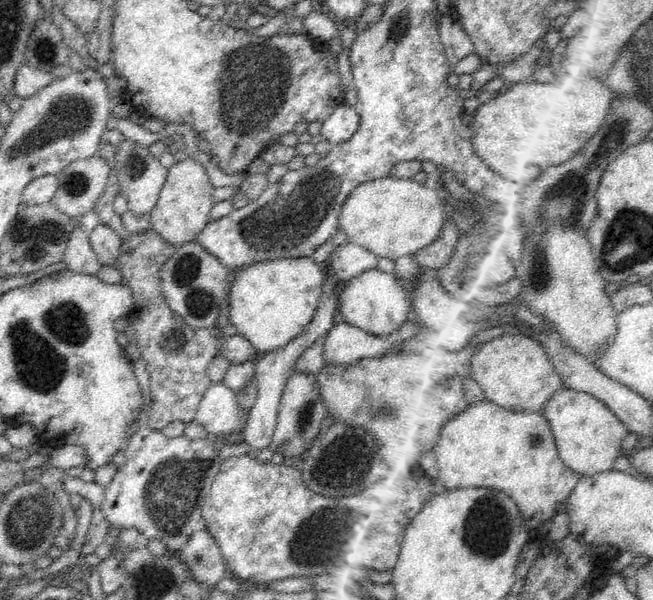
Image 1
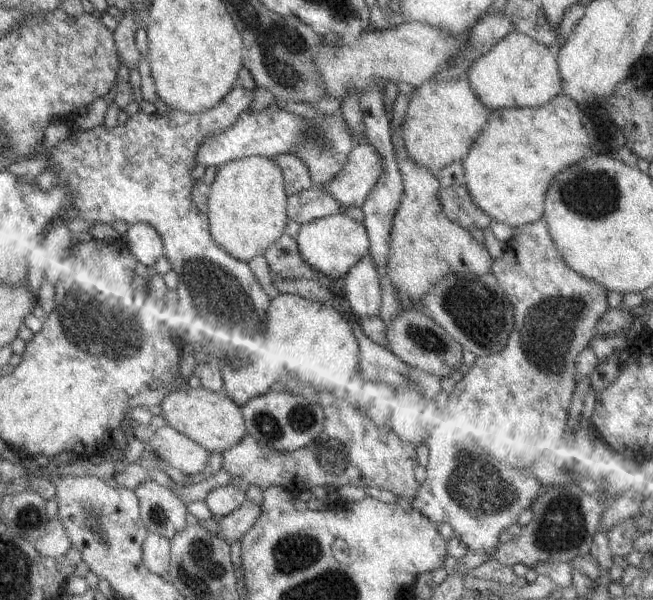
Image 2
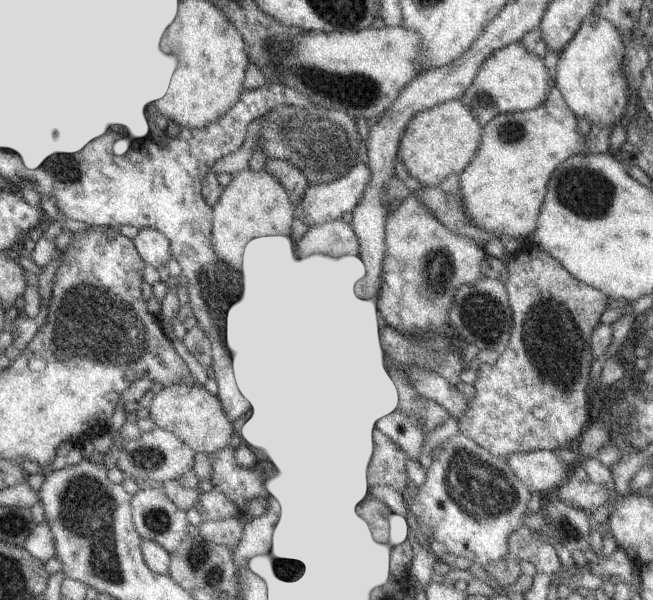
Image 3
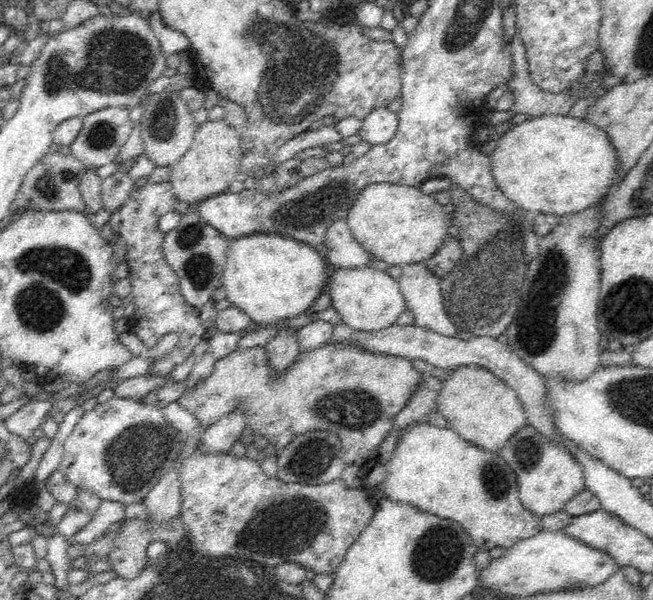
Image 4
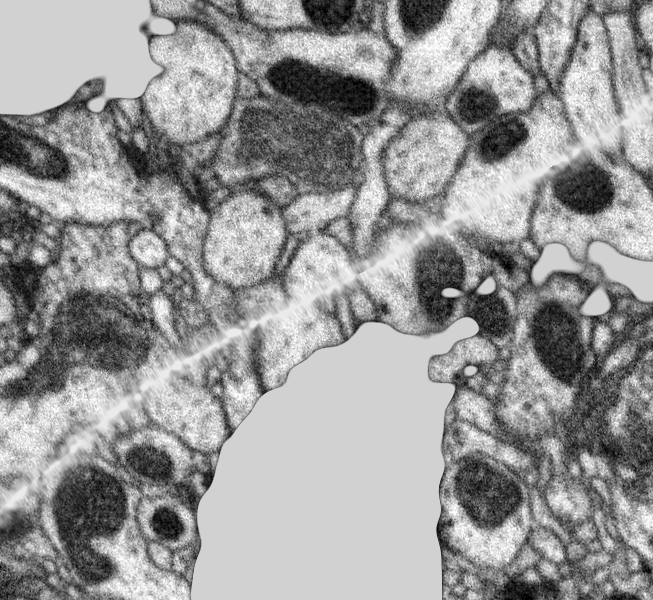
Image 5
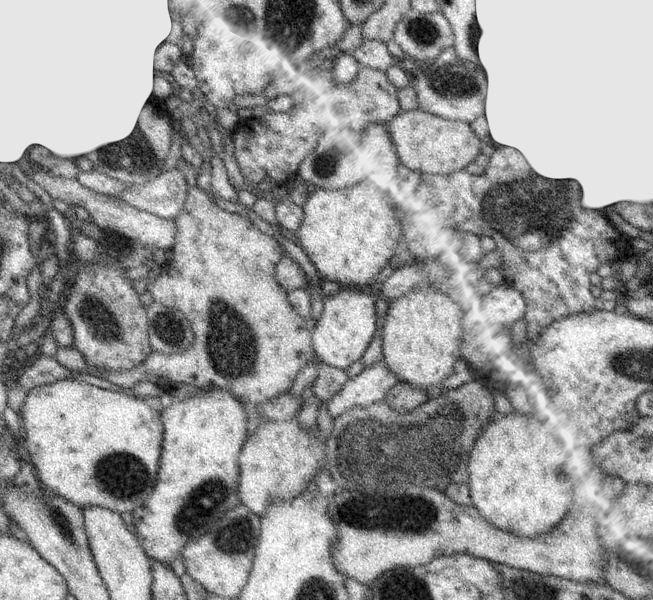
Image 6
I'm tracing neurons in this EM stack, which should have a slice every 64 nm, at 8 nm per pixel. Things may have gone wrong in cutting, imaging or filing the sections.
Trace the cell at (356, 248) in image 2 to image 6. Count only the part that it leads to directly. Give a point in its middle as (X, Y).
(345, 329)

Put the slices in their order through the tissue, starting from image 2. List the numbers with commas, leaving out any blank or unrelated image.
2, 1, 3, 4, 5, 6

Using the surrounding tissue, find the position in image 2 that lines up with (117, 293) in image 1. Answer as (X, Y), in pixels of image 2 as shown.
(275, 501)

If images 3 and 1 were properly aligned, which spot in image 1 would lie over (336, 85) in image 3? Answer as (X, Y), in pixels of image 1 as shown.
(541, 258)

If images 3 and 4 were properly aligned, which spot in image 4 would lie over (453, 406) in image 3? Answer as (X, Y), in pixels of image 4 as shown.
(222, 428)

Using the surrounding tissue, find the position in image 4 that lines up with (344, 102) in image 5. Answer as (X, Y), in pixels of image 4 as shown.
(529, 320)

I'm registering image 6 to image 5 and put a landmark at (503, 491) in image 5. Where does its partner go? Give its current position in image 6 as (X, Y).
(113, 161)

